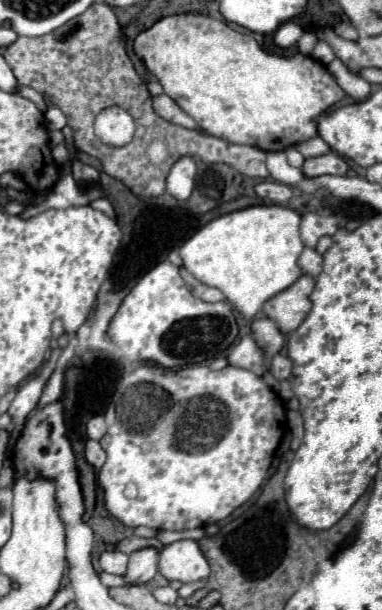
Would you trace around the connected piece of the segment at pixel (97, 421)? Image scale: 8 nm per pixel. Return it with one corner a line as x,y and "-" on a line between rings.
93,416
89,422
87,422
87,438
91,440
101,440
107,432
107,426
105,426
105,420
103,416

